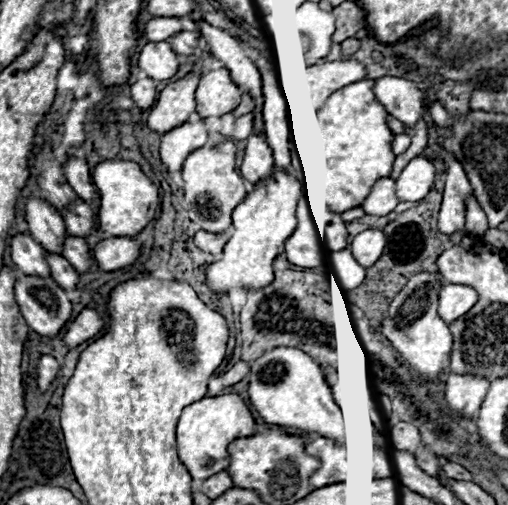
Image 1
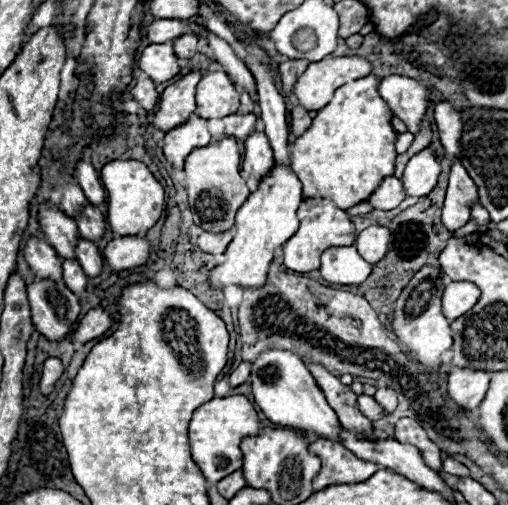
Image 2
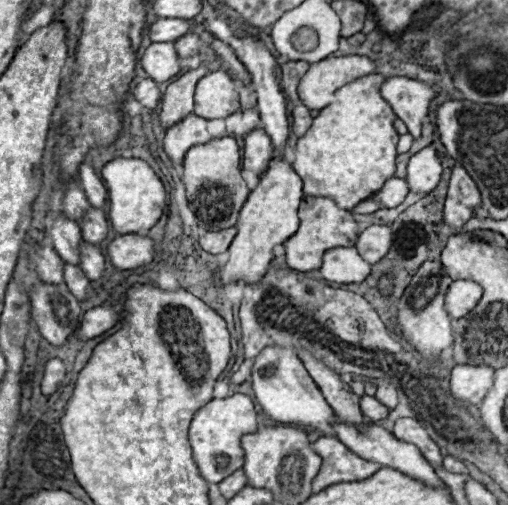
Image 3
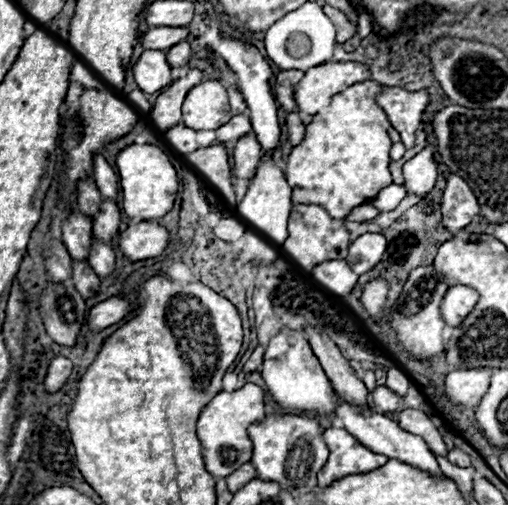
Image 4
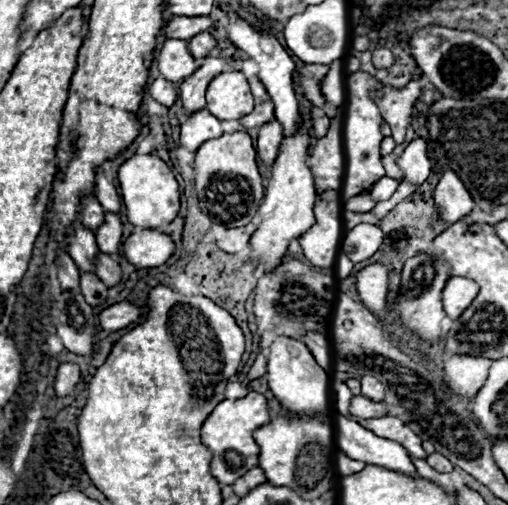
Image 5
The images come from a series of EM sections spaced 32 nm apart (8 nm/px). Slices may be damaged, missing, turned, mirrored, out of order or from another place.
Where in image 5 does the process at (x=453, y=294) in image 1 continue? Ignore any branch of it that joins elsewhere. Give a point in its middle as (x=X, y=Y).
(x=460, y=291)

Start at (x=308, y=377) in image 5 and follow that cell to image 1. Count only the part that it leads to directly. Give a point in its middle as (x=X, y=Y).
(x=291, y=392)

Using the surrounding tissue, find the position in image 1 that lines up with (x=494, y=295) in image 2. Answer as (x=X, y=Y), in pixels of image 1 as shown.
(x=495, y=296)

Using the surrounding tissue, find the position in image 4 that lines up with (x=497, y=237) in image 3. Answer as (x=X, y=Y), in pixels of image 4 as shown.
(x=491, y=243)

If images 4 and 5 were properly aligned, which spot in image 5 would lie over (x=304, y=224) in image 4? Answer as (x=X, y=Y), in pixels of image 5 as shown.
(x=330, y=213)

